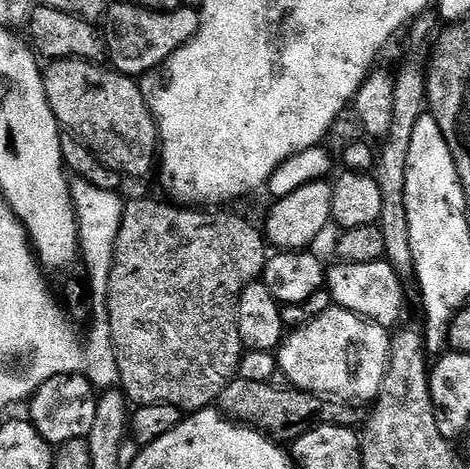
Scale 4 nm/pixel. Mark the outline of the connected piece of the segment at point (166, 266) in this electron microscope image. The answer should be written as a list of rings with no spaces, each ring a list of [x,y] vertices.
[[[129,201],[123,211],[119,233],[115,239],[115,251],[109,275],[109,339],[113,343],[112,357],[117,361],[116,380],[119,388],[134,406],[170,405],[179,407],[186,414],[198,409],[210,408],[218,400],[220,393],[238,376],[238,368],[243,356],[243,346],[237,326],[237,301],[251,282],[264,274],[267,260],[267,241],[262,230],[249,221],[236,217],[233,213],[196,213],[196,208],[182,207],[180,204],[164,205],[161,201]]]

